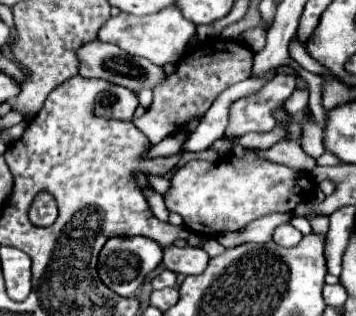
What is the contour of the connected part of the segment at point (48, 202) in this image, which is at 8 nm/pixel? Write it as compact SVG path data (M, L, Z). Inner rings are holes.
M39 193L29 209L29 217L33 221L33 225L37 227L45 227L45 225L51 225L57 217L57 205L55 205L55 199L49 195L49 193Z

